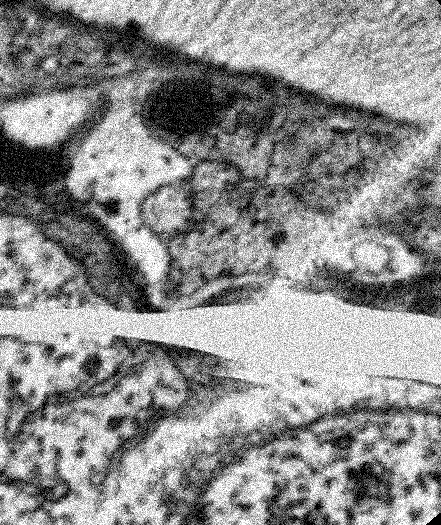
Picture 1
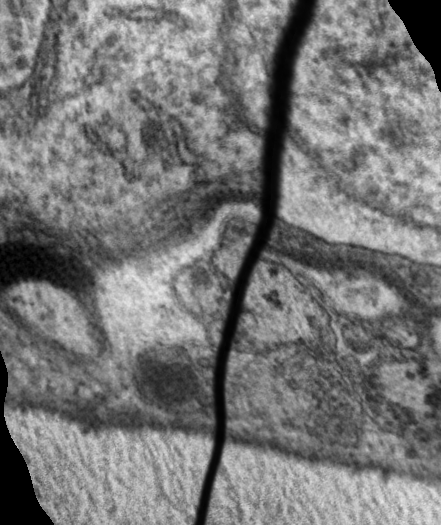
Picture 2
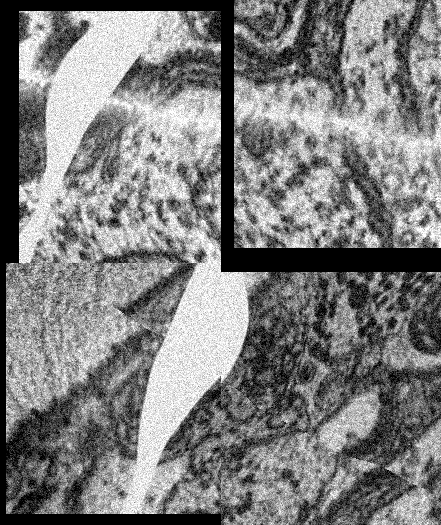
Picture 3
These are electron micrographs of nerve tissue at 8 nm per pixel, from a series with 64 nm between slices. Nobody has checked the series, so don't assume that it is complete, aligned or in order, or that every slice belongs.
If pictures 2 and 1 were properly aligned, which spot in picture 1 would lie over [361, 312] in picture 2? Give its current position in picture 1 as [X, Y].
[389, 240]

